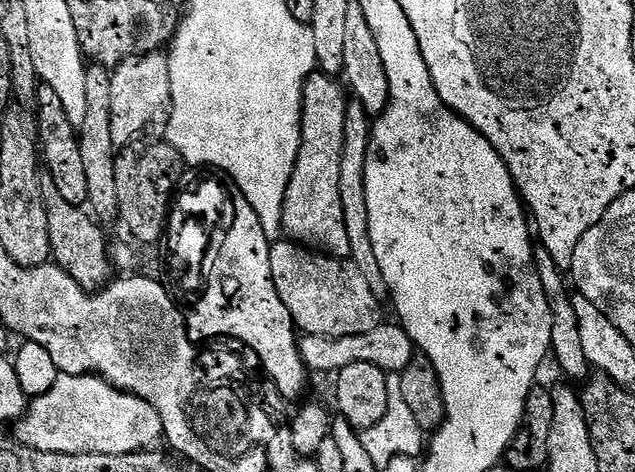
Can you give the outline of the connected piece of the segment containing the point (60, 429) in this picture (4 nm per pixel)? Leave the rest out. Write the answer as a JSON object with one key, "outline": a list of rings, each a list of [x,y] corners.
{"outline":[[[58,375],[55,386],[47,390],[47,394],[32,397],[28,401],[25,414],[16,421],[16,439],[35,450],[47,450],[55,454],[131,454],[142,450],[149,450],[153,444],[163,436],[163,422],[151,406],[151,402],[143,402],[143,398],[133,396],[113,387],[99,376]]]}

